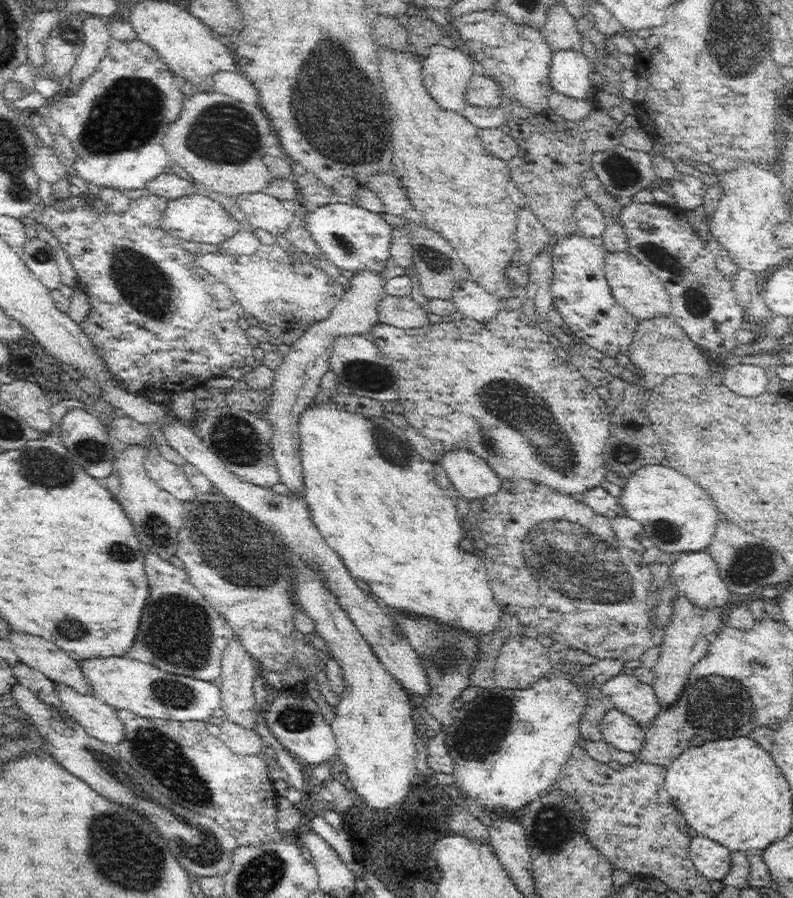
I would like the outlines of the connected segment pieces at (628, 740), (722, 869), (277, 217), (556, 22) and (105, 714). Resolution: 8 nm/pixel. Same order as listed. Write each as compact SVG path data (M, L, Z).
M610 709L600 728L601 738L622 752L637 754L644 746L645 733L632 717Z
M699 833L690 840L689 855L702 875L719 881L728 874L732 864L731 850L727 846Z
M263 191L240 197L238 204L247 222L272 235L283 235L286 229L296 223L294 212L284 209L281 201Z
M561 3L549 16L541 34L550 51L553 54L581 52L581 33L577 30L576 20L567 12L565 6Z
M60 683L54 685L63 708L84 727L90 736L111 745L119 746L120 743L125 743L125 726L117 717L117 709L94 694L83 695L71 686Z

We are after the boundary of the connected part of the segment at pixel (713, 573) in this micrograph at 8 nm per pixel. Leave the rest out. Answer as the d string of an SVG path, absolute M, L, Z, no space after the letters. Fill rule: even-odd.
M708 551L679 554L668 577L678 597L684 596L694 608L703 612L727 608L731 592L718 575L718 567Z

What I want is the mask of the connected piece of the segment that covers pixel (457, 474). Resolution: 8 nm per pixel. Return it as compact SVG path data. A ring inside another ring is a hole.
M453 450L438 461L452 482L452 490L456 490L458 497L464 498L466 502L484 502L501 492L502 482L495 473L482 458L468 451Z

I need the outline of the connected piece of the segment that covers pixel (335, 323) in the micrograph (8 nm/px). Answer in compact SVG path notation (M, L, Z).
M389 261L384 264L384 269L354 271L352 277L345 279L345 290L338 298L338 302L332 306L330 314L304 328L298 339L289 346L290 352L284 357L280 368L272 374L274 392L271 403L267 406L266 419L272 431L271 447L277 468L280 469L281 482L291 492L305 489L299 433L302 413L314 404L313 399L318 392L320 379L330 369L329 360L338 340L342 337L366 333L372 326L379 323L376 308L387 281L384 279L383 271L392 264Z

